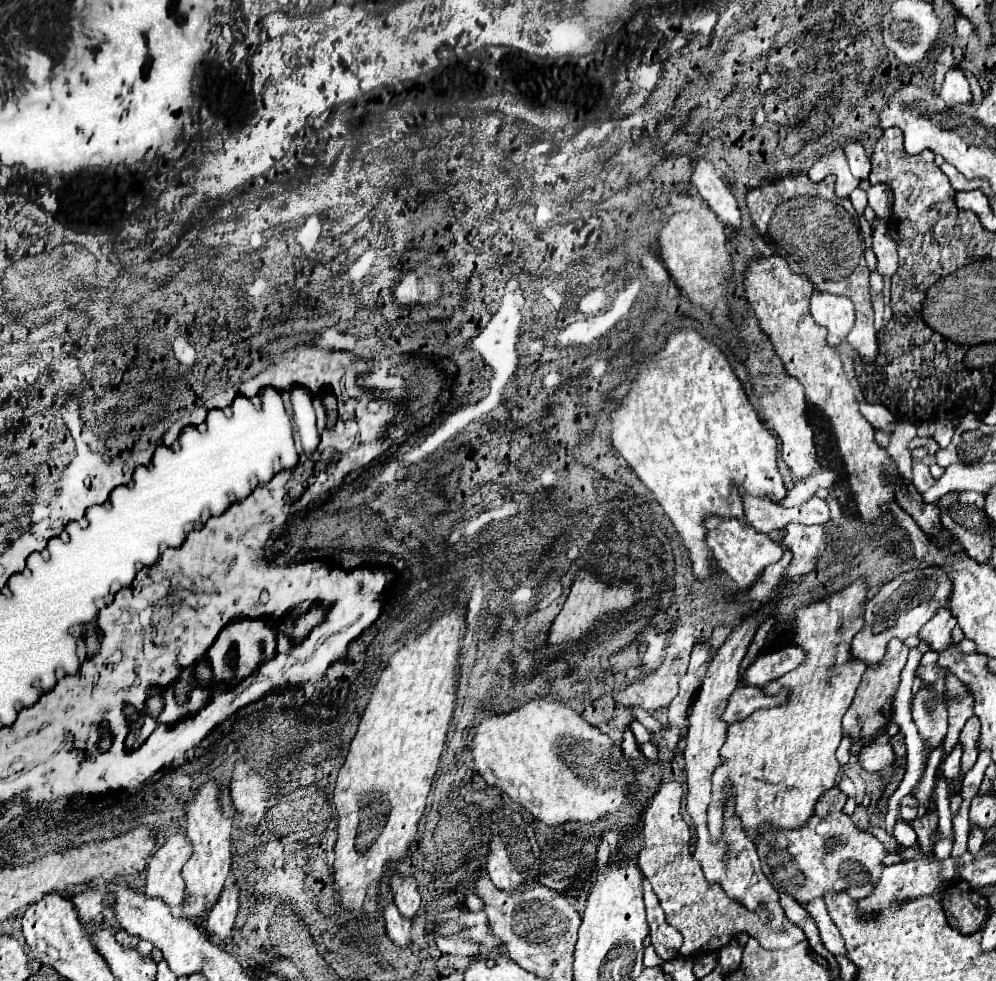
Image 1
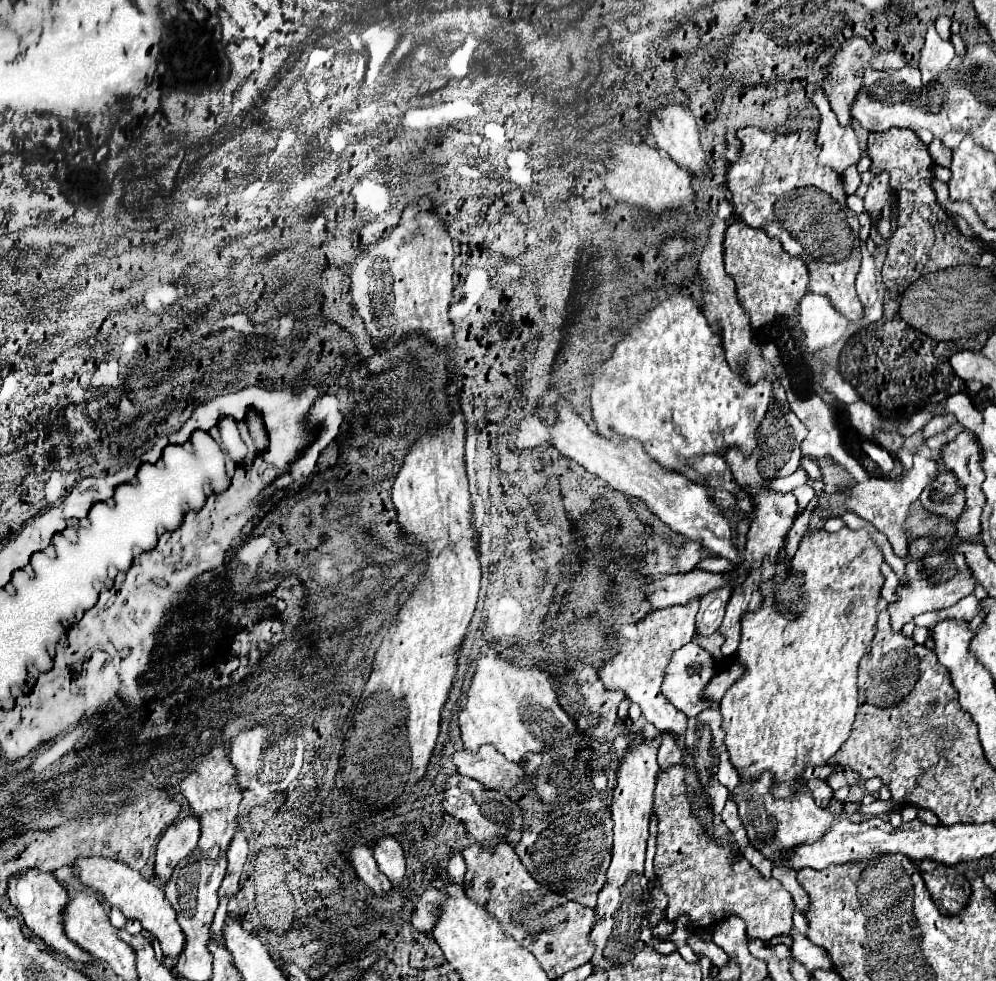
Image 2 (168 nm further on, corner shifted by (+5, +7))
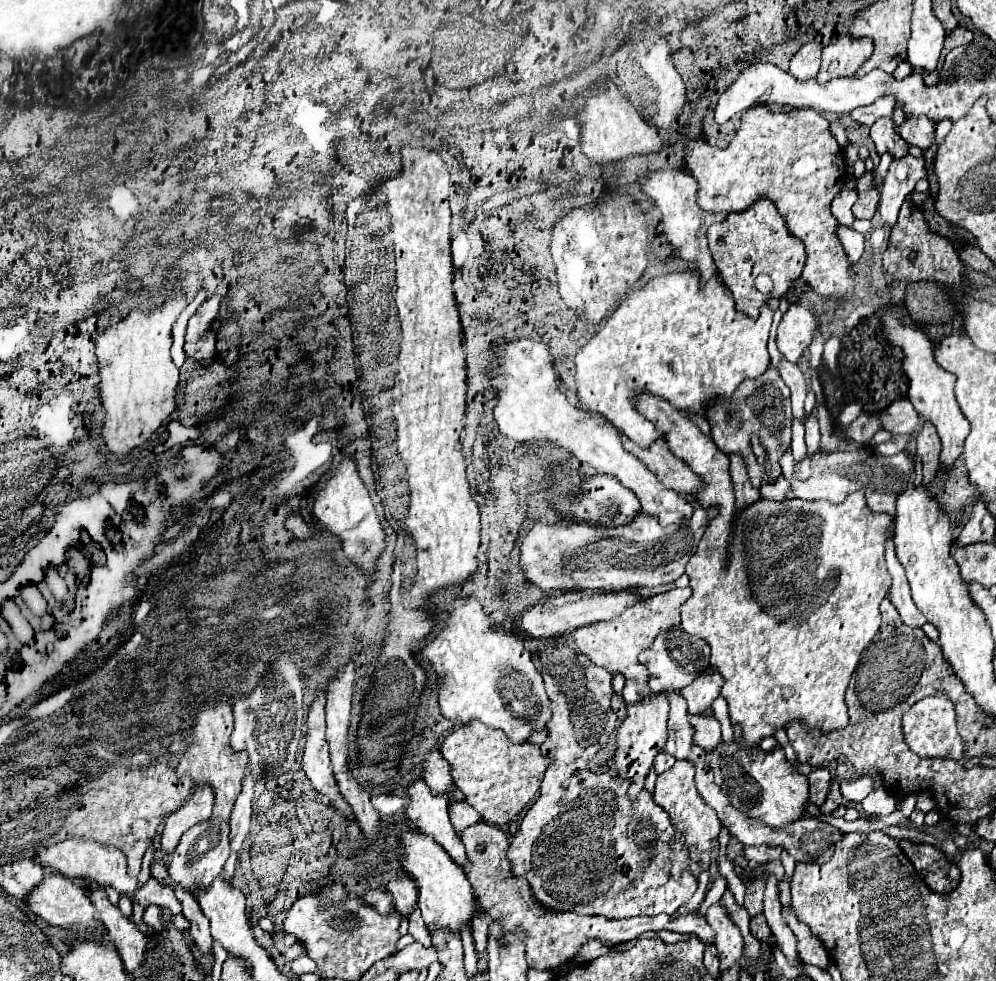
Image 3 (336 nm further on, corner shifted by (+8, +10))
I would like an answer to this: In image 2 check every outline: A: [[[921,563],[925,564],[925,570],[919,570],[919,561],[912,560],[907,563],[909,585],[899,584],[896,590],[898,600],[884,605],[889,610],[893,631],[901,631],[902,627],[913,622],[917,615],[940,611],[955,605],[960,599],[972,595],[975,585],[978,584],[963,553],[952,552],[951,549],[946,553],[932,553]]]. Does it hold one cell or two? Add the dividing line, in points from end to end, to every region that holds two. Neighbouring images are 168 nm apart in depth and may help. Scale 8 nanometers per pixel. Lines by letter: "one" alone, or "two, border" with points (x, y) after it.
A: one

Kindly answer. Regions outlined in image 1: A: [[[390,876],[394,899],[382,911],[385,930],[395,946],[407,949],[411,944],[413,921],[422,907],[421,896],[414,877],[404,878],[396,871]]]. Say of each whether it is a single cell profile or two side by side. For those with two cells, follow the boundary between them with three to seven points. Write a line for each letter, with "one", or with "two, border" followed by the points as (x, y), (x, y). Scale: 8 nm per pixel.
A: two, border (393, 901), (392, 903), (400, 914), (412, 923)

